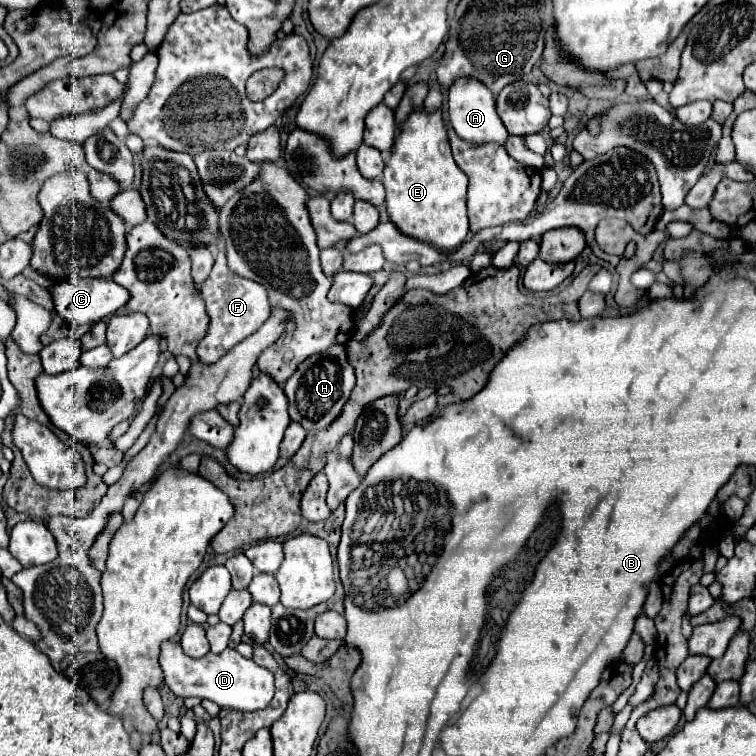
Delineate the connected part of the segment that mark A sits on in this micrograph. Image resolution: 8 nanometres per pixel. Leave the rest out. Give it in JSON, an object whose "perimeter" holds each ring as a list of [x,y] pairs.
{"perimeter":[[[458,77],[450,89],[448,89],[448,117],[452,129],[458,133],[458,137],[470,141],[470,143],[504,143],[508,137],[508,131],[504,123],[500,121],[494,105],[492,91],[474,77]]]}

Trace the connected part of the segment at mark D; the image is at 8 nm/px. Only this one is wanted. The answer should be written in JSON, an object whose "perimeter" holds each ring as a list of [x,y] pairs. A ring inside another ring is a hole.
{"perimeter":[[[164,641],[160,653],[160,667],[164,673],[164,683],[178,697],[210,699],[220,707],[230,707],[244,713],[268,707],[274,697],[274,675],[230,647],[224,649],[220,655],[208,653],[200,659],[192,659],[182,651],[180,643]]]}

